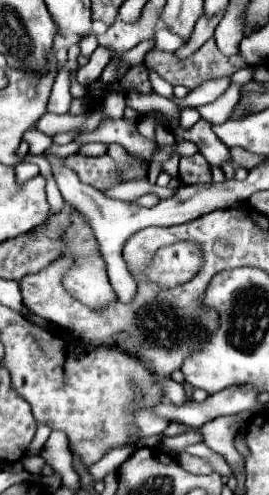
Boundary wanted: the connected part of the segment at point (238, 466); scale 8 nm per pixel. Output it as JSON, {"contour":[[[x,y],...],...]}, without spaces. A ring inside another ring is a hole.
{"contour":[[[251,413],[217,417],[217,419],[213,419],[201,427],[201,431],[205,435],[205,443],[209,443],[211,449],[221,453],[235,473],[243,471],[243,455],[235,449],[233,437],[235,437],[237,429],[247,423],[249,417],[251,417]]]}

